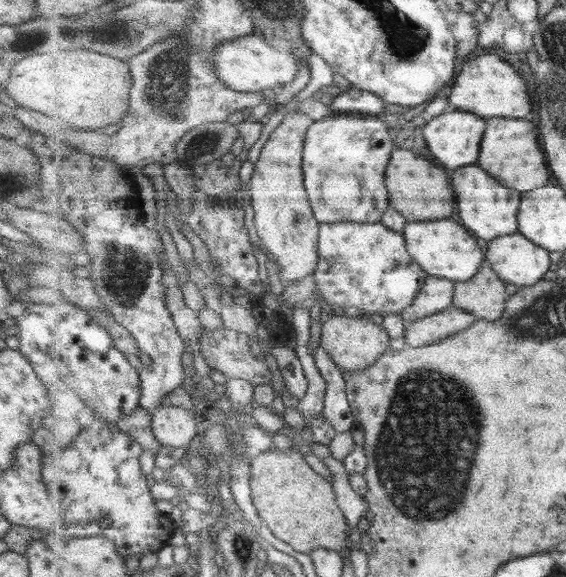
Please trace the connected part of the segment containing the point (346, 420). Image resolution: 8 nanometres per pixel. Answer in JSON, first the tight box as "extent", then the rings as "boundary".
{"extent":[314,341,355,433],"boundary":[[[318,341],[318,347],[314,350],[314,357],[327,382],[327,393],[325,395],[325,406],[323,415],[327,417],[327,420],[334,426],[337,433],[344,433],[352,429],[352,423],[354,423],[355,417],[346,394],[346,381],[343,376],[343,371],[336,365],[336,362],[332,359],[329,351],[321,346],[321,342]]]}

